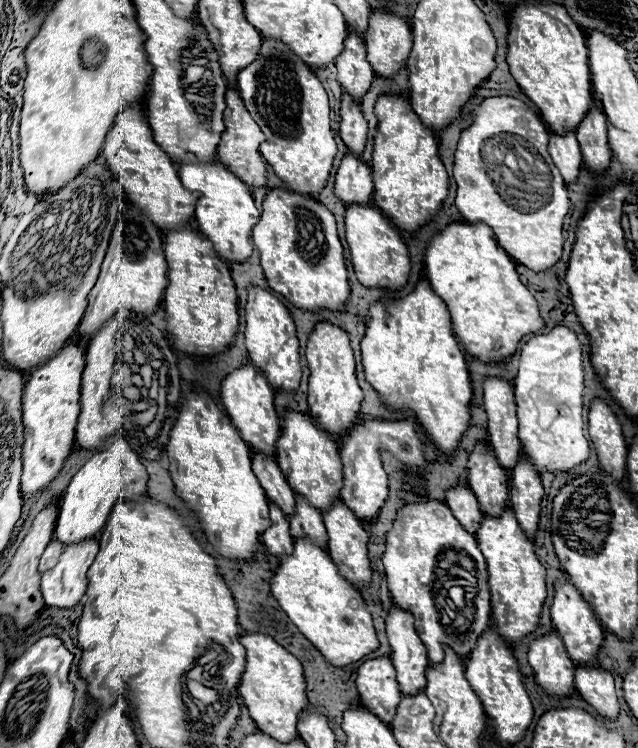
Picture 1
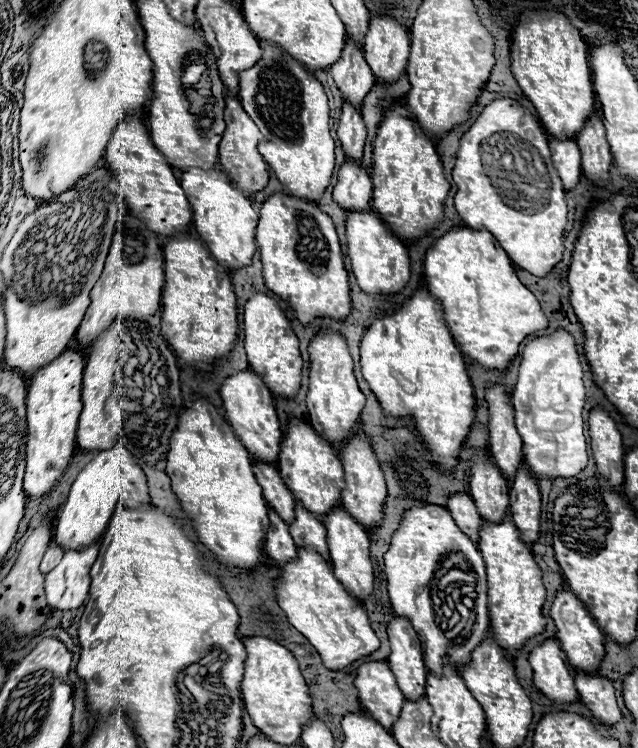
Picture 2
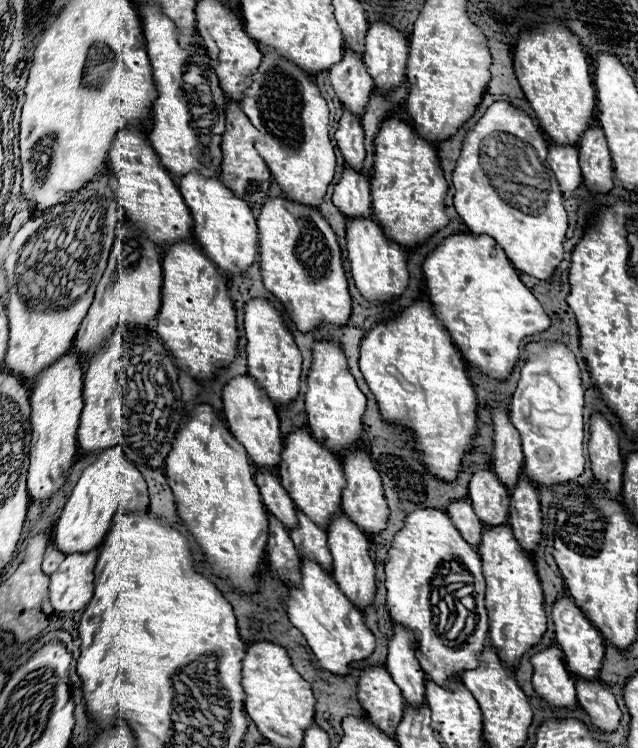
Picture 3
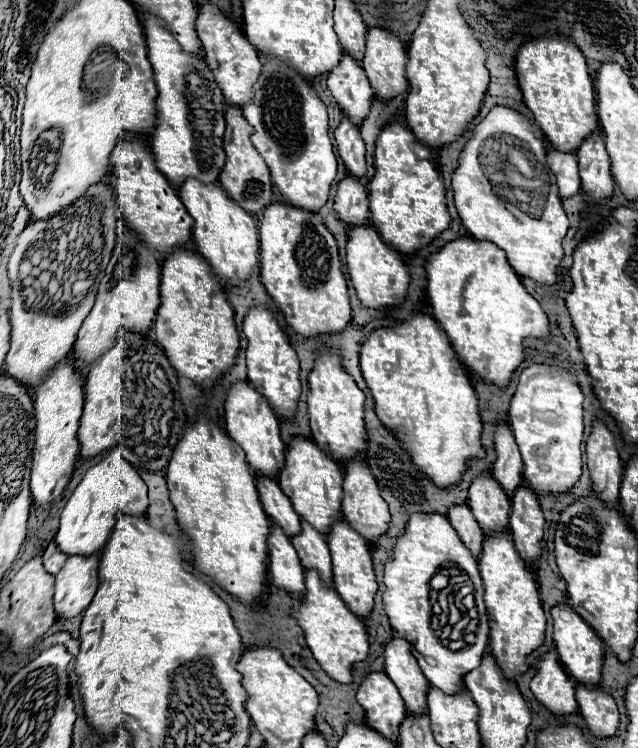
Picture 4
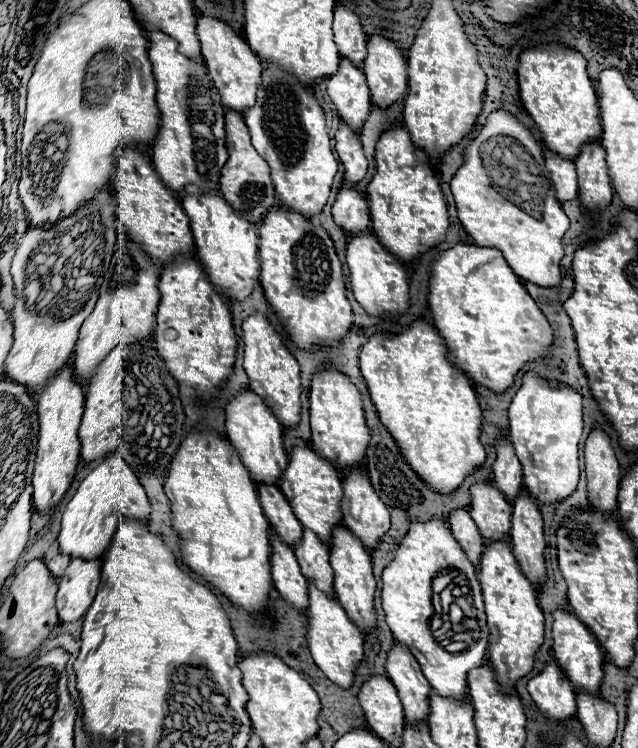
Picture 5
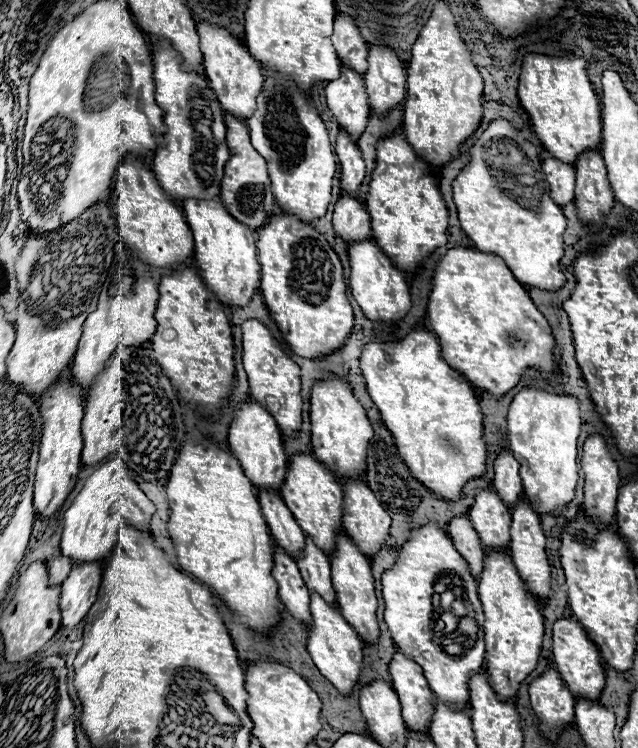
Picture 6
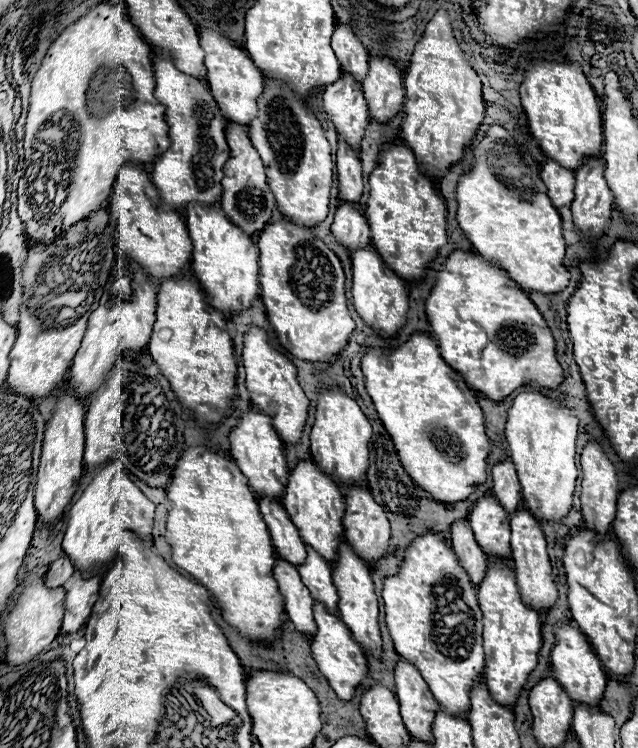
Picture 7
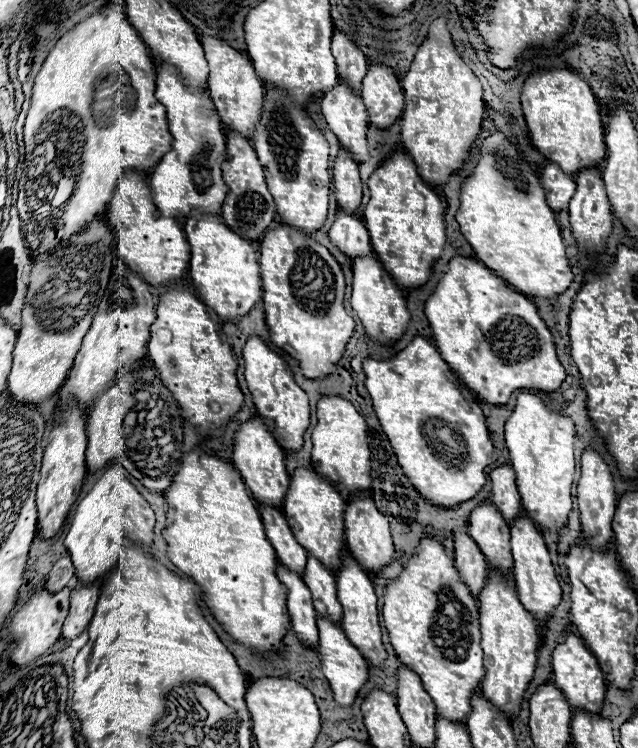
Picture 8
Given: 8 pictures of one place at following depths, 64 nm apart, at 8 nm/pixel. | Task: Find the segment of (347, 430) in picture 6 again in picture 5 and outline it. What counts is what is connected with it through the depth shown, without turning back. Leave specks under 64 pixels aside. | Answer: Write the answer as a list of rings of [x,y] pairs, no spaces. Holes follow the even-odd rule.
[[[330,364],[322,366],[320,372],[312,376],[310,428],[312,428],[312,446],[326,460],[332,460],[334,464],[340,466],[352,466],[364,458],[370,440],[370,430],[364,420],[362,394],[346,374],[334,370]]]

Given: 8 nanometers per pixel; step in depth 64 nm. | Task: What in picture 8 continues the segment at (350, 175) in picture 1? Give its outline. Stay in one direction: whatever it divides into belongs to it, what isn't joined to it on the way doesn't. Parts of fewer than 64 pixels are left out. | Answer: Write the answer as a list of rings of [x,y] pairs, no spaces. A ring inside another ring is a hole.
[[[344,210],[336,212],[336,220],[330,228],[330,240],[350,258],[360,256],[360,252],[372,252],[366,224],[356,214],[348,214]]]

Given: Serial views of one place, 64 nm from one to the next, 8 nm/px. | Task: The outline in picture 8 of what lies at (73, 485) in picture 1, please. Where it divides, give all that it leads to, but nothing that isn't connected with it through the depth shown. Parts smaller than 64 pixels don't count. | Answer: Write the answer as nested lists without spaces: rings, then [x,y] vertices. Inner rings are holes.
[[[116,464],[92,486],[92,490],[78,502],[70,530],[66,534],[64,546],[72,562],[76,564],[76,578],[80,584],[88,584],[106,576],[116,566],[116,556],[120,556],[120,546],[124,538],[136,540],[144,546],[152,544],[154,512],[142,494],[130,484],[124,468]]]

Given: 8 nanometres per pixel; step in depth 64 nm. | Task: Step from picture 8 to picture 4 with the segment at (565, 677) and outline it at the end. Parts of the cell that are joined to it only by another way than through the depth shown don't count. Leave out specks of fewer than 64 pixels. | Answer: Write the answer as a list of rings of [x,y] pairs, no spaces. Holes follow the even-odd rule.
[[[558,604],[552,608],[552,618],[554,618],[554,642],[556,650],[560,654],[560,660],[566,668],[566,672],[574,680],[584,680],[584,684],[598,684],[600,682],[600,670],[604,662],[604,646],[594,628],[584,622],[582,616],[574,612],[572,606],[568,604]]]

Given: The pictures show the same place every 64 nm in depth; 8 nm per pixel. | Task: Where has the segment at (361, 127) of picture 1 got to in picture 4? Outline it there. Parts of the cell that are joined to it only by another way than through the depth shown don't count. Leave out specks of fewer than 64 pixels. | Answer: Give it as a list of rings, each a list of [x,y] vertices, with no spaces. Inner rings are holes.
[[[348,116],[342,118],[340,126],[334,130],[334,140],[338,146],[338,154],[344,160],[348,174],[364,176],[366,160],[364,160],[364,140],[360,136],[360,128],[350,122]]]

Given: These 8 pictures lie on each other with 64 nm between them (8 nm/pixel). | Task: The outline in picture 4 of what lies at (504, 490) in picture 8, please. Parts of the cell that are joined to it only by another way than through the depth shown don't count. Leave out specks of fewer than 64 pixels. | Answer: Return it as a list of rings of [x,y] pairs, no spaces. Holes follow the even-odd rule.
[[[508,422],[496,424],[496,462],[492,466],[492,476],[508,488],[508,496],[522,484],[522,456]]]

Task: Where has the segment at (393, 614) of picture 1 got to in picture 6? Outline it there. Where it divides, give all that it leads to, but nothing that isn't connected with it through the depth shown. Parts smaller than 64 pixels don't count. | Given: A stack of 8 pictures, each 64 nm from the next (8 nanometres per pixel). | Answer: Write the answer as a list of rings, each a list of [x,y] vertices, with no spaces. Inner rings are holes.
[[[396,652],[388,670],[392,676],[392,686],[402,704],[406,726],[416,732],[426,732],[428,720],[432,720],[436,694],[430,690],[422,668],[414,660]]]

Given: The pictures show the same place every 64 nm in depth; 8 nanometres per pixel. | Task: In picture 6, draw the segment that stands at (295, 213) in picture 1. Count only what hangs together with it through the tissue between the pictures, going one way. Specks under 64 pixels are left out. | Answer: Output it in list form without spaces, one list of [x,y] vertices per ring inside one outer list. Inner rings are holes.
[[[280,214],[270,216],[268,222],[258,230],[258,262],[262,266],[262,278],[260,278],[260,290],[264,296],[264,302],[276,320],[278,328],[282,330],[288,346],[304,358],[320,358],[332,350],[338,350],[346,338],[352,332],[354,326],[354,314],[352,306],[346,300],[346,282],[342,274],[342,264],[324,238],[314,226],[302,222],[296,216]]]

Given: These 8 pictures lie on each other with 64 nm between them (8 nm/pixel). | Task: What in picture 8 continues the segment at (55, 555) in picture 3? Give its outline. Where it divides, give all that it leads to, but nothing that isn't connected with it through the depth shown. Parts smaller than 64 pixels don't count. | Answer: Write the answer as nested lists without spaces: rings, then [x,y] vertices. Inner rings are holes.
[[[64,556],[64,558],[60,558],[56,564],[54,564],[54,568],[50,570],[50,574],[48,574],[48,580],[46,580],[46,588],[50,590],[50,592],[58,592],[58,590],[62,590],[66,584],[68,584],[68,580],[74,576],[74,566],[72,566],[72,562],[70,562],[70,556]]]

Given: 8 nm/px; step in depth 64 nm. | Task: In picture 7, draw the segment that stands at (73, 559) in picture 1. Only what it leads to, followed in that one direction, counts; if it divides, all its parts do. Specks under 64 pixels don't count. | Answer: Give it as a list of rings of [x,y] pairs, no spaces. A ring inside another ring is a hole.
[[[76,570],[70,580],[64,584],[66,598],[64,598],[64,624],[62,632],[72,634],[76,632],[90,616],[90,610],[94,602],[98,600],[98,588],[100,588],[102,574],[94,574],[90,578],[84,578],[80,570]]]

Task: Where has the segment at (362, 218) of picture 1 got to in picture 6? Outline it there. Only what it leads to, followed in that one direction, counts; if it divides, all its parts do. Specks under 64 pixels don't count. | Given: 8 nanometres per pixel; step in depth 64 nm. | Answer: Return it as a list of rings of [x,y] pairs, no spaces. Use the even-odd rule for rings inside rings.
[[[372,238],[352,242],[348,246],[348,258],[350,258],[350,288],[352,296],[356,298],[362,312],[376,322],[382,322],[384,326],[394,326],[394,320],[400,320],[410,310],[410,294],[404,274],[392,264],[392,260],[376,246]]]

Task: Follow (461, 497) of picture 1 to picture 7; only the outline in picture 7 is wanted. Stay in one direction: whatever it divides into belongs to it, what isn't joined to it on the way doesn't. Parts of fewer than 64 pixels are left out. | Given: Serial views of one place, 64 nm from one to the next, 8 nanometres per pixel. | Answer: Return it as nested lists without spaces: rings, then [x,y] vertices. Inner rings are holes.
[[[458,520],[450,528],[452,548],[460,556],[460,564],[464,564],[464,570],[468,572],[472,584],[480,584],[484,578],[484,568],[488,568],[488,556],[478,546],[472,528],[466,520]]]

